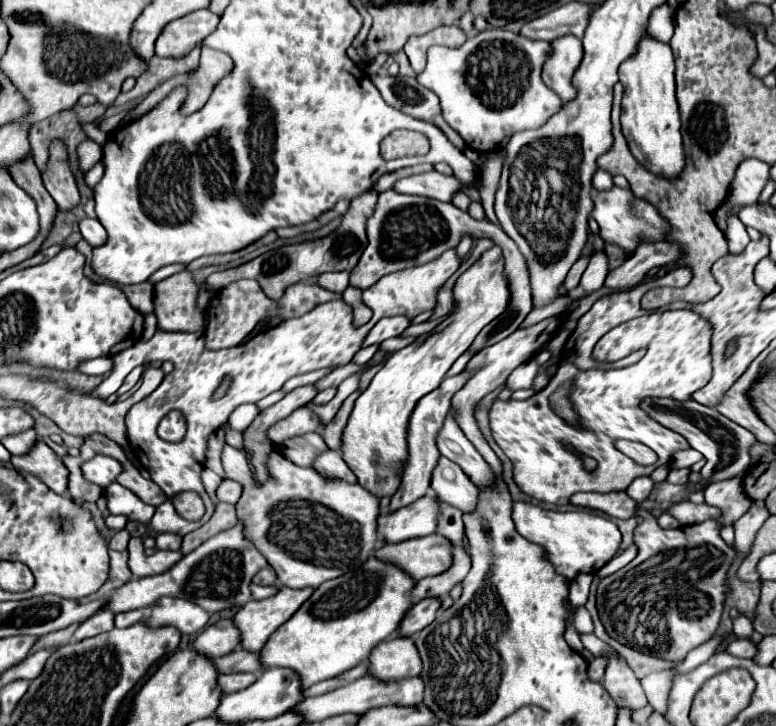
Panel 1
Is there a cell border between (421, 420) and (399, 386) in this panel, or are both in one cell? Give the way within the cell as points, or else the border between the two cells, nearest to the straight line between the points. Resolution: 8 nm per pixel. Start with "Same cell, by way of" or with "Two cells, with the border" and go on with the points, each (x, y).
Two cells, with the border (394, 495), (401, 485), (402, 471), (409, 459), (407, 431), (412, 413), (417, 407), (419, 400), (429, 394), (429, 392), (432, 392), (446, 378)

